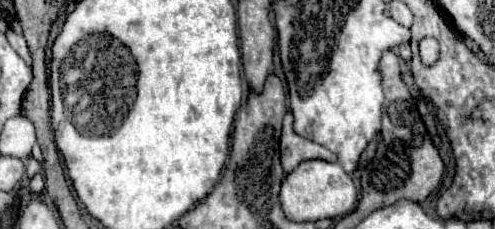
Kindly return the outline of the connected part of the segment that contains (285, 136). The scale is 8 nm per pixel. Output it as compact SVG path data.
M287 113L283 117L283 133L281 133L281 143L279 143L279 153L281 153L281 163L283 163L285 173L293 171L301 161L309 161L309 159L335 161L337 159L327 147L297 135L293 131L293 115L291 113Z

